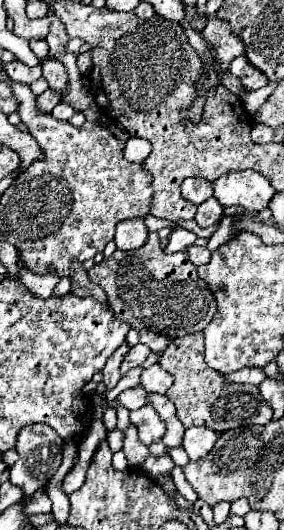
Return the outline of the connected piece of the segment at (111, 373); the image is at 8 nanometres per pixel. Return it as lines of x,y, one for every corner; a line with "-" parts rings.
123,342
123,344
109,356
109,360
107,360
105,368
103,368
103,382
107,384
107,390
113,390
113,388
117,386
117,382
119,382
119,378
121,378
119,366
121,366
127,350
129,350
129,344

